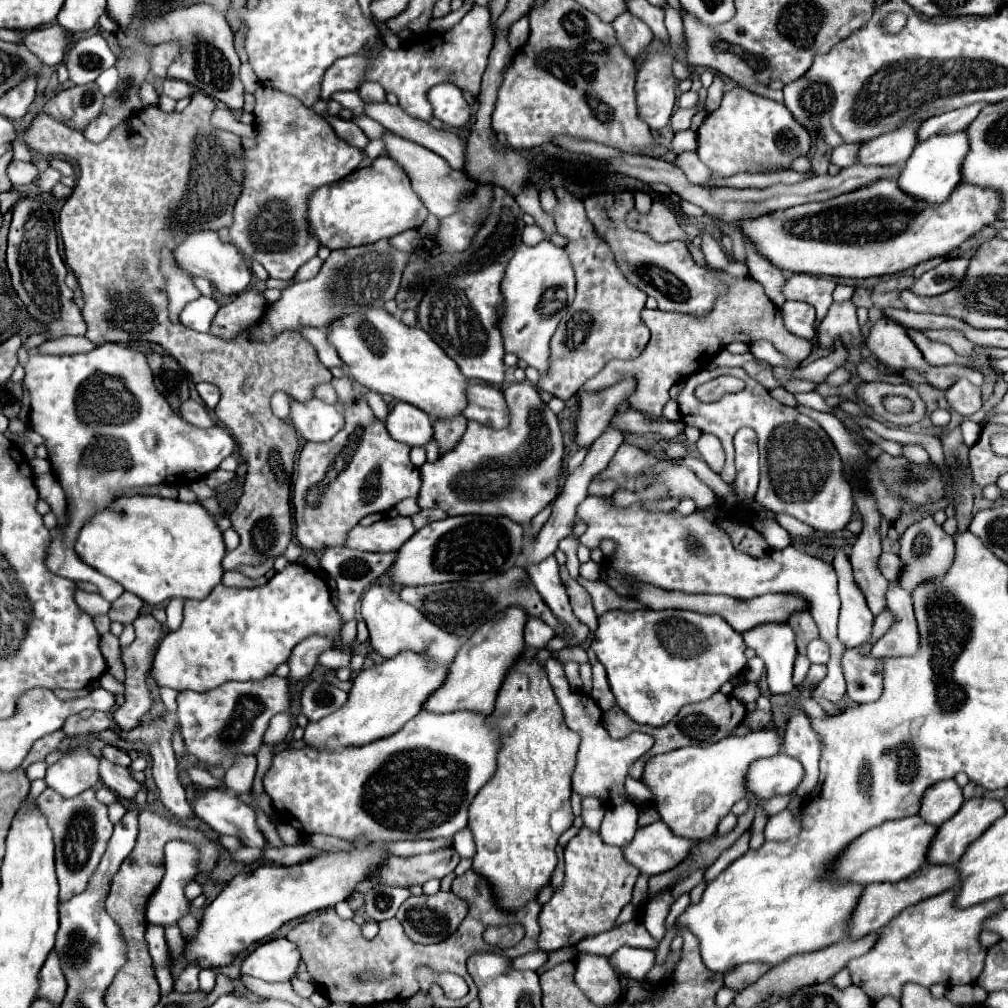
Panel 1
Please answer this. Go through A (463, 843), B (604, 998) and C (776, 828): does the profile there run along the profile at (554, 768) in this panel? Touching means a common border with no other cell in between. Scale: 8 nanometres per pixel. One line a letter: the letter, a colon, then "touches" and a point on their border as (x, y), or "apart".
A: touches (473, 840)
B: apart
C: apart

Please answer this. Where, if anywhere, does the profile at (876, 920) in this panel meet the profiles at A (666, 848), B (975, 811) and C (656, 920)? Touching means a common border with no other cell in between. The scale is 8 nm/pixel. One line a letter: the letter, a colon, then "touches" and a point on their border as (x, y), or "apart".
A: apart
B: touches (941, 864)
C: apart

